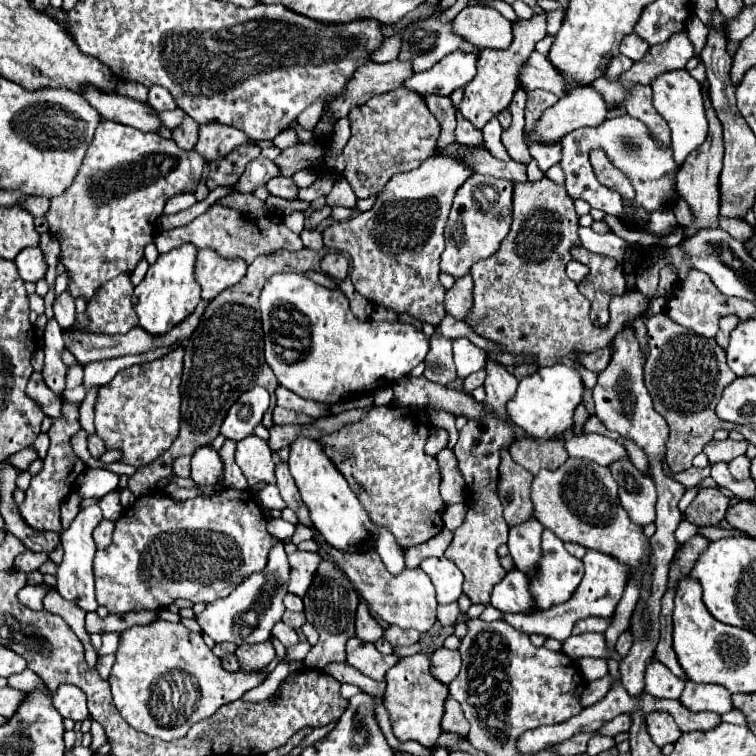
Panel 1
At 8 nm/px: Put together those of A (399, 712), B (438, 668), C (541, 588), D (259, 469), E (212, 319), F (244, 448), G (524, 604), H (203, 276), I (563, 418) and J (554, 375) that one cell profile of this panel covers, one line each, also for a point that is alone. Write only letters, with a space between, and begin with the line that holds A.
A
B
C
D F
E
G
H
I J

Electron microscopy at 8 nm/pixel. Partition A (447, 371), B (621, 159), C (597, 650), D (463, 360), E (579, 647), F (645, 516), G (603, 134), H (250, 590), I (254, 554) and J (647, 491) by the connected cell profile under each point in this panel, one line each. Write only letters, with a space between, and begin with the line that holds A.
A
B G
C E
D
F J
H
I

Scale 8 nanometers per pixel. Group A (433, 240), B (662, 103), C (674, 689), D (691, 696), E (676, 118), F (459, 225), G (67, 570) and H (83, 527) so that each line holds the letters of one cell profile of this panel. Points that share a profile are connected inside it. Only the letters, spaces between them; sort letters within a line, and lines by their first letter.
A
B E
C
D
F
G H

